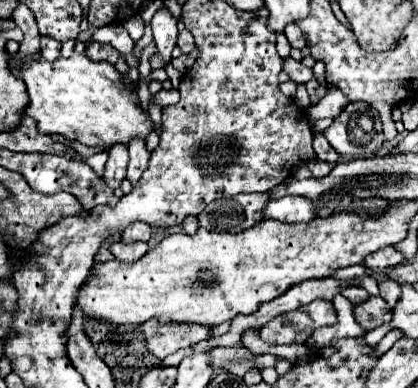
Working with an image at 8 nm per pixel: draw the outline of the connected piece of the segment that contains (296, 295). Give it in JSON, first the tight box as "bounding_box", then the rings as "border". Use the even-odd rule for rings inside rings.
{"bounding_box":[161,277,361,367],"border":[[[327,277],[327,279],[309,279],[309,281],[303,281],[303,283],[299,283],[299,285],[295,285],[295,287],[291,287],[287,293],[283,293],[283,295],[279,295],[277,299],[273,299],[273,301],[269,301],[269,303],[263,303],[255,313],[251,313],[251,315],[237,315],[233,321],[231,321],[231,329],[229,329],[229,333],[227,335],[221,335],[221,337],[211,337],[209,341],[203,341],[203,343],[199,343],[199,345],[195,345],[193,349],[187,349],[187,351],[177,351],[177,353],[173,353],[173,355],[169,355],[161,365],[163,367],[171,367],[171,365],[179,365],[181,361],[183,361],[183,357],[187,357],[187,355],[191,355],[191,353],[197,353],[197,351],[205,351],[209,345],[215,345],[215,347],[227,347],[227,345],[237,345],[237,341],[241,339],[241,333],[245,331],[245,329],[259,329],[259,327],[263,327],[265,323],[269,323],[273,317],[277,317],[277,315],[281,315],[281,313],[287,313],[287,311],[295,311],[297,307],[301,307],[301,305],[307,305],[307,303],[311,303],[313,299],[329,299],[329,301],[333,301],[333,297],[335,295],[339,295],[345,287],[351,287],[351,285],[355,285],[355,287],[359,287],[361,283],[357,281],[357,279],[351,279],[351,281],[341,281],[341,279],[333,279],[333,277]]]}

